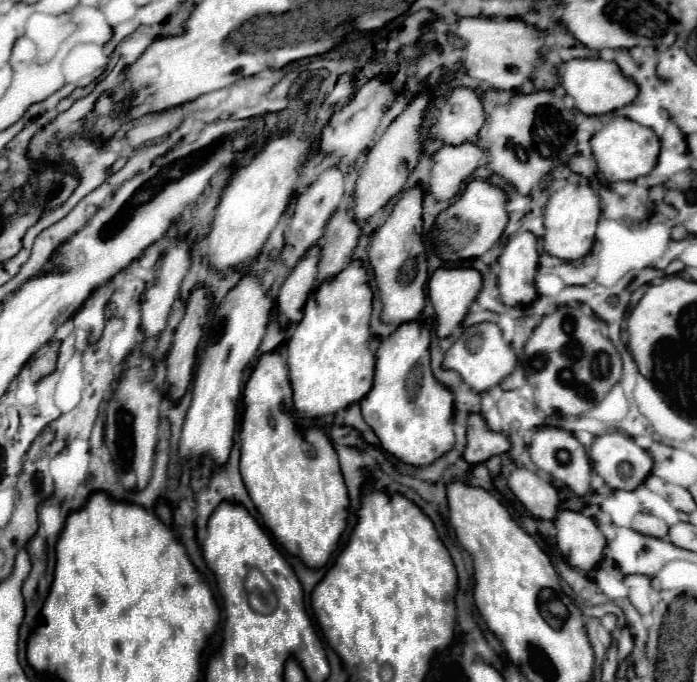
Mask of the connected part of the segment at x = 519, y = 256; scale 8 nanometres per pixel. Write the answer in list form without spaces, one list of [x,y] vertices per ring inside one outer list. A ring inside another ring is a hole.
[[[516,232],[508,238],[498,264],[500,300],[508,306],[528,306],[536,300],[534,274],[538,266],[536,236],[532,232]]]

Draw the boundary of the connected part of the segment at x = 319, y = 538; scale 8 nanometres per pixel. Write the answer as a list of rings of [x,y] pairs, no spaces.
[[[278,352],[262,354],[258,364],[254,366],[254,372],[250,374],[250,380],[244,388],[244,422],[240,430],[242,440],[242,456],[240,456],[240,474],[248,488],[248,494],[260,512],[266,528],[272,532],[274,540],[292,556],[300,558],[308,568],[322,568],[330,560],[332,552],[338,546],[338,540],[346,528],[348,520],[348,490],[338,466],[338,454],[320,428],[310,428],[308,438],[302,436],[302,432],[294,426],[290,418],[292,408],[292,388],[288,380],[288,368]]]

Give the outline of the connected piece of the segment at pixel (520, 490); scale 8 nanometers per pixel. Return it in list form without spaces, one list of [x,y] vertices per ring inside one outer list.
[[[516,468],[508,478],[508,488],[532,516],[540,520],[556,518],[561,499],[548,478],[526,468]]]

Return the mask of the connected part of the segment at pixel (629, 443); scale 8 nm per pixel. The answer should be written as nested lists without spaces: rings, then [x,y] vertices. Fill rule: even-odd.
[[[608,432],[608,434],[596,436],[594,444],[590,448],[590,458],[592,458],[594,472],[598,476],[602,476],[604,482],[614,490],[634,490],[634,488],[638,488],[652,470],[650,454],[644,448],[640,448],[630,436],[626,436],[622,432]]]

